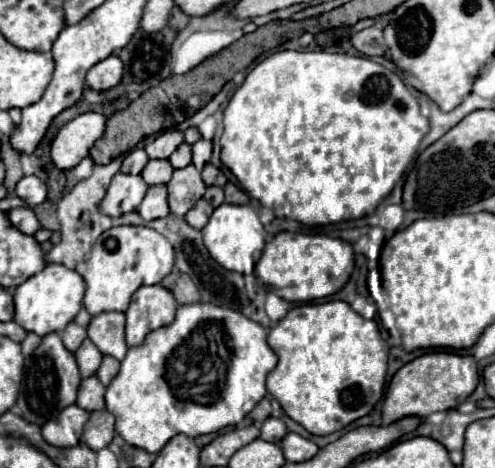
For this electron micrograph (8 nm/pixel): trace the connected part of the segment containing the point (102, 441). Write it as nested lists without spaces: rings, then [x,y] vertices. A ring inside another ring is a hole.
[[[101,409],[91,413],[81,441],[93,451],[99,451],[111,443],[113,435],[115,435],[115,417],[107,409]]]

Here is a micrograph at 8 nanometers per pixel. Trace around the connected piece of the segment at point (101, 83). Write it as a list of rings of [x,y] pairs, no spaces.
[[[111,55],[89,69],[85,83],[95,91],[105,91],[119,85],[121,75],[123,75],[123,61],[117,55]]]

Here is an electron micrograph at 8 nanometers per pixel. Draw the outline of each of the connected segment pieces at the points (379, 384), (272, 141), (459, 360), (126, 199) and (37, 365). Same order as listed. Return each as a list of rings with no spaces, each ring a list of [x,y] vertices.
[[[345,301],[307,303],[293,307],[267,335],[269,347],[279,357],[277,367],[267,375],[267,391],[281,403],[283,411],[313,435],[341,431],[367,415],[381,399],[387,375],[387,347],[375,321],[363,319]]]
[[[275,51],[257,63],[251,73],[245,77],[243,85],[231,97],[227,109],[223,111],[225,131],[221,135],[221,161],[233,171],[239,179],[241,187],[255,199],[261,201],[263,207],[273,209],[277,217],[289,217],[303,225],[329,225],[347,219],[361,219],[371,215],[377,205],[393,191],[395,183],[401,179],[413,157],[417,155],[421,139],[429,131],[429,119],[421,115],[417,99],[409,93],[403,81],[383,65],[367,59],[355,57],[347,53],[327,53],[327,51]]]
[[[425,353],[411,363],[403,365],[391,379],[385,401],[383,401],[383,423],[391,425],[393,421],[409,415],[427,417],[435,411],[455,409],[463,403],[479,383],[479,367],[471,355],[457,353]]]
[[[117,173],[109,185],[105,199],[101,201],[101,211],[111,217],[135,211],[141,205],[147,189],[149,185],[145,185],[141,175]]]
[[[49,333],[43,337],[43,343],[25,359],[25,369],[27,377],[23,383],[23,389],[17,399],[19,413],[25,421],[43,425],[49,417],[57,417],[61,409],[69,407],[75,403],[77,397],[77,387],[81,383],[81,375],[77,369],[75,355],[69,353],[57,333]]]

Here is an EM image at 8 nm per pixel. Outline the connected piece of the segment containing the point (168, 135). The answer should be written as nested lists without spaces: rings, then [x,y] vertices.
[[[165,131],[159,133],[151,143],[145,145],[149,159],[169,159],[169,155],[183,143],[181,131]]]

